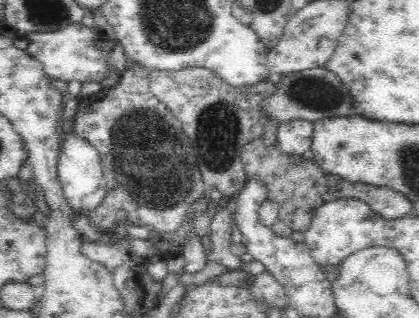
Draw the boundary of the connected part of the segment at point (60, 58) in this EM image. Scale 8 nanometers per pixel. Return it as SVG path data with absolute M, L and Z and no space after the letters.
M78 22L50 33L32 33L27 37L29 46L26 52L43 65L43 71L50 79L102 82L108 77L103 57L95 44L95 28L88 28Z

